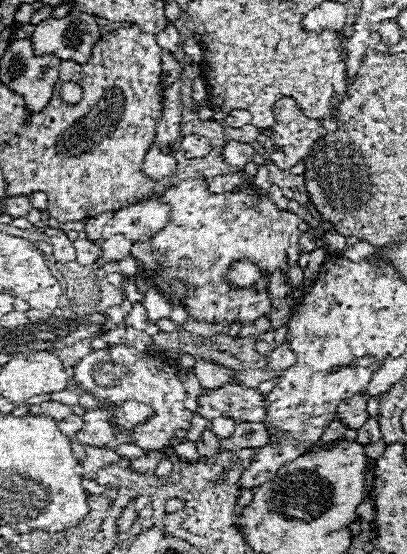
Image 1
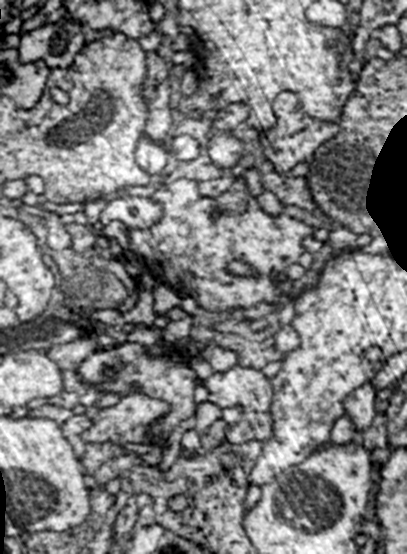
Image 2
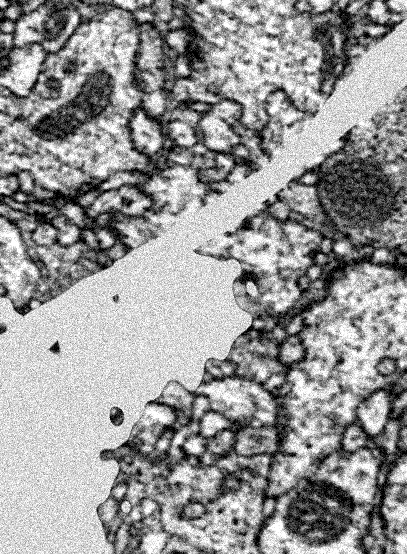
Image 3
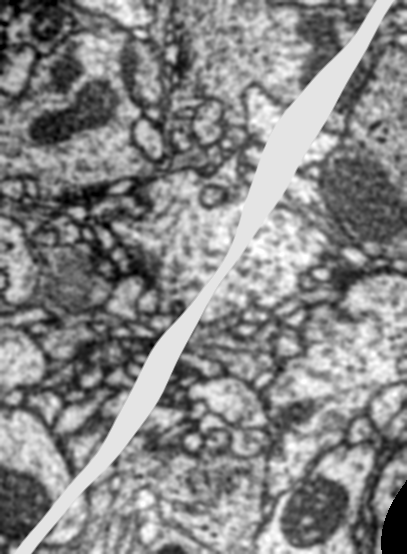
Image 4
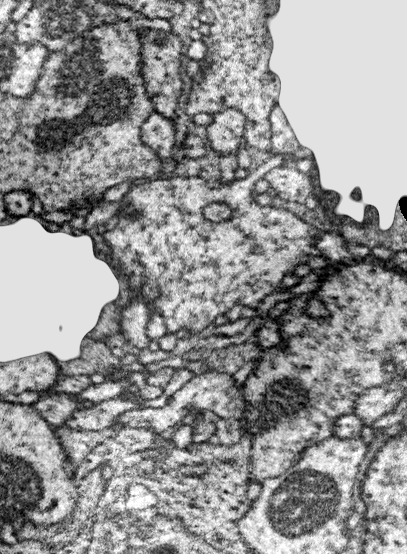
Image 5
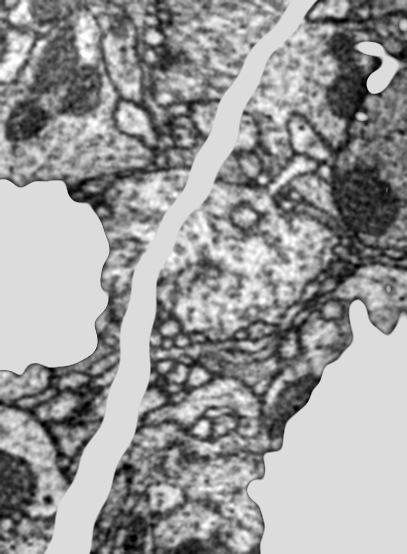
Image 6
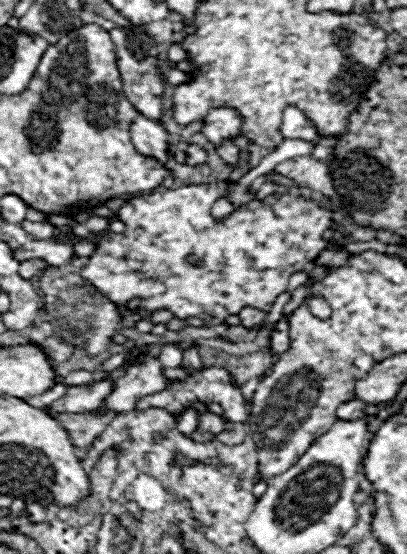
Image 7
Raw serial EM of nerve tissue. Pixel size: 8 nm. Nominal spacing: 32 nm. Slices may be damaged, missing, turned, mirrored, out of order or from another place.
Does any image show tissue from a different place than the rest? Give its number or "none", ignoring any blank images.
none

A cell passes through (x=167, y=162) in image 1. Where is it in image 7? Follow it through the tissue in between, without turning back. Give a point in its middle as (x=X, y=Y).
(x=148, y=135)

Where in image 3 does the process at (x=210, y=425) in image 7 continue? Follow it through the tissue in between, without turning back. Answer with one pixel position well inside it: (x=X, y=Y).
(x=222, y=443)

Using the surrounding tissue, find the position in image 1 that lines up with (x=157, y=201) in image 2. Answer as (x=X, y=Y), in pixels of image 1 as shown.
(x=161, y=206)

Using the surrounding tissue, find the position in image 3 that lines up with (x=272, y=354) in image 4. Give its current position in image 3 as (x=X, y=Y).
(x=278, y=359)

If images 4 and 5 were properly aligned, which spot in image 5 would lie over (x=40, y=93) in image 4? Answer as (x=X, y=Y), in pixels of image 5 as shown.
(x=49, y=96)

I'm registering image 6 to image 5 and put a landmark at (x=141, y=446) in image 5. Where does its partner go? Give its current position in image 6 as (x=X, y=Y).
(x=161, y=445)

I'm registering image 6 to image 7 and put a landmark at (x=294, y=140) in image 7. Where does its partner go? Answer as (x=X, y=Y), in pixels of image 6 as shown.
(x=304, y=156)

